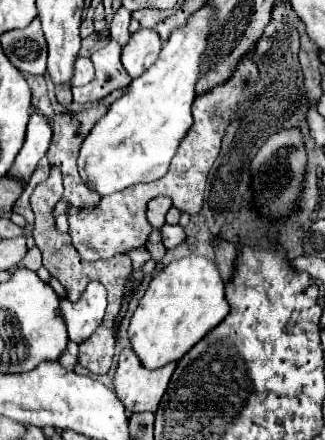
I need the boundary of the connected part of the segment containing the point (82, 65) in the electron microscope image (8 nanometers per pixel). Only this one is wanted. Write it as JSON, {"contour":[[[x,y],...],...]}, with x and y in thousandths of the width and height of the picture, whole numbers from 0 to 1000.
{"contour":[[[240,130],[228,143],[228,170],[222,170],[222,198],[246,198],[265,193],[277,180],[289,175],[289,152],[277,134]]]}

